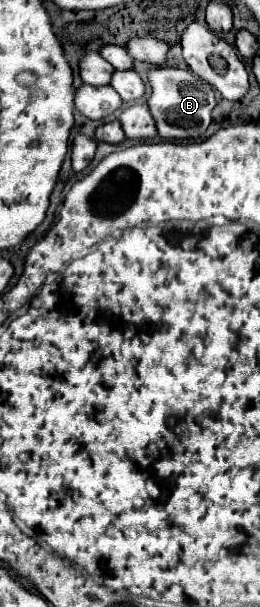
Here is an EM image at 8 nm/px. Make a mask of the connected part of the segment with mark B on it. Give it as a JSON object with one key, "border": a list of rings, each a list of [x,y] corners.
{"border":[[[153,67],[147,71],[151,95],[147,99],[149,111],[157,123],[157,131],[163,139],[195,141],[201,139],[211,123],[211,111],[215,107],[215,91],[199,75],[179,67]]]}

